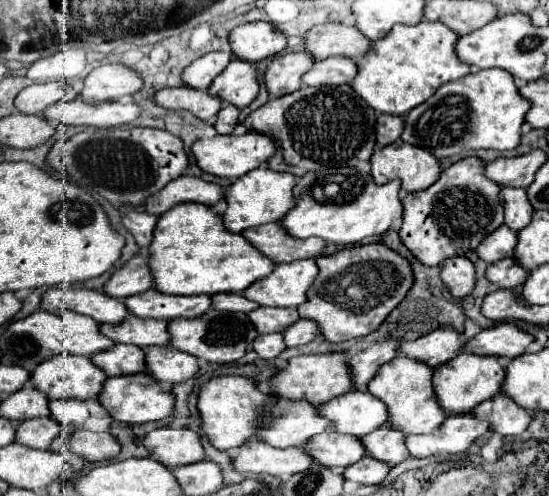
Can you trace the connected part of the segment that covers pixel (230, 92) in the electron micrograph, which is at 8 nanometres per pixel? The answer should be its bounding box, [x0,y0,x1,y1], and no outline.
[210,59,260,109]

